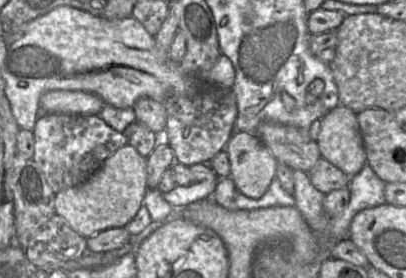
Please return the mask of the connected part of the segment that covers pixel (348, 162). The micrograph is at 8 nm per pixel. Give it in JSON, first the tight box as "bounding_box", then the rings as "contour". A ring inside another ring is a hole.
{"bounding_box":[316,104,367,175],"contour":[[[339,104],[321,118],[316,140],[321,157],[346,175],[356,175],[367,163],[357,113]]]}

